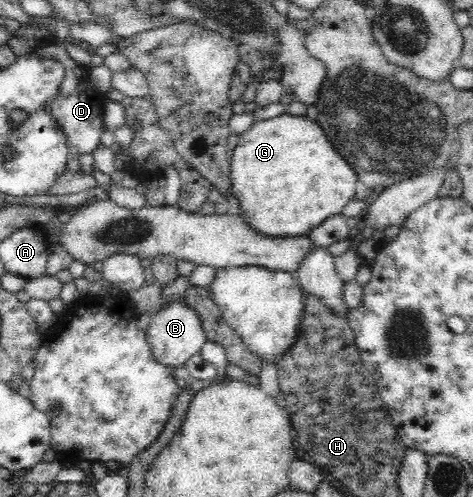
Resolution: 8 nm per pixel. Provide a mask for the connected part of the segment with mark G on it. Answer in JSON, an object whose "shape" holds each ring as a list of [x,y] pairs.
{"shape":[[[284,113],[270,120],[256,121],[246,132],[239,134],[236,141],[230,158],[230,189],[233,197],[238,199],[246,223],[269,238],[306,236],[322,222],[342,213],[360,187],[356,171],[334,150],[316,120],[312,121],[306,115]]]}

